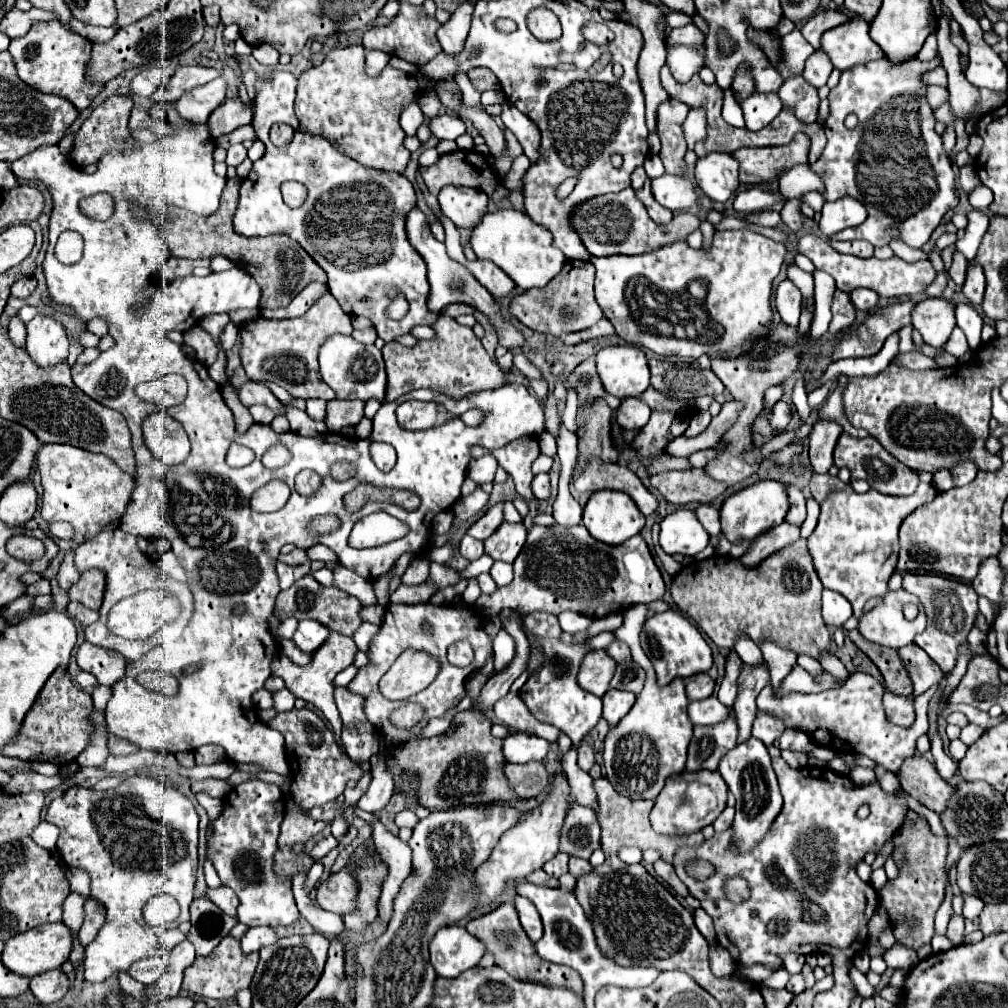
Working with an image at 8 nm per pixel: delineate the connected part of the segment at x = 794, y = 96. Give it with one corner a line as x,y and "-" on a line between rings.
801,73
785,79
785,83
779,89
779,99
783,107
791,109
791,113
799,121
813,123
817,119
817,107
819,107
817,89
813,85
807,85

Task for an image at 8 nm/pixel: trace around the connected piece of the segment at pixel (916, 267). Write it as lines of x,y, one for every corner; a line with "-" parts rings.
803,235
799,239
797,249
799,249
801,255
811,259
811,263
817,269
829,273
835,279
837,289
841,289
845,293
851,293
857,287
867,287
867,289
873,289
881,297
905,297
905,295
911,297
911,295
923,293
923,289
935,279
935,269
933,269
933,265
929,261
905,263
899,257
893,257
893,259
887,259
887,261
879,261
875,257
861,259
861,257
855,257
855,255
843,255
843,253
835,251
829,245
829,241
823,241
817,235

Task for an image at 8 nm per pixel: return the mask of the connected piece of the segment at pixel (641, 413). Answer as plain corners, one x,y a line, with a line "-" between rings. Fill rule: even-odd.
635,397
623,399
623,403
619,405
619,409
615,413
617,423
623,429
631,429
631,431
645,427
649,417
651,417
651,409
641,399
635,399

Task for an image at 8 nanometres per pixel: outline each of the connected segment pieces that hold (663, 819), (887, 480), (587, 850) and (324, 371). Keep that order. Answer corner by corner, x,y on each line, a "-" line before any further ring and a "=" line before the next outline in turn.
697,771
671,777
651,809
651,827
663,835
685,835
711,825
727,803
727,785
717,771
=
841,433
835,447
835,465
849,467
853,479
863,479
871,485
871,489
877,489
879,493
885,493
885,495
911,495
919,485
917,475
909,467
899,463
893,455
889,455
883,449
883,445
873,437
855,439
847,433
=
571,803
565,825
561,829
561,851
571,857
589,859
595,849
601,847
601,827
595,813
589,807
=
333,335
327,339
319,351
321,363
321,377
323,381
337,393
339,399
361,399
369,401
371,397
383,401
387,375
381,351
375,345
363,345
347,335

